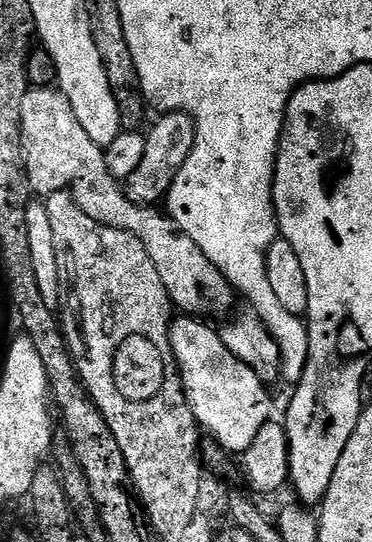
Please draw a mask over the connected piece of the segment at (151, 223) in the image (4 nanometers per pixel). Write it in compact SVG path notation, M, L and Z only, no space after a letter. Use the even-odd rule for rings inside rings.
M29 87L28 93L22 98L20 141L24 147L24 168L28 171L28 180L32 184L33 193L69 192L72 195L73 204L77 204L90 218L94 218L100 224L134 234L134 238L138 238L138 242L142 242L142 246L146 246L146 254L150 254L150 258L158 270L158 278L162 278L169 298L179 311L181 308L184 312L204 312L207 308L213 308L216 312L224 312L231 306L234 289L228 283L224 273L210 263L206 254L202 254L200 247L185 232L181 232L163 211L152 206L135 204L126 195L121 181L110 174L105 149L90 140L90 136L86 134L85 130L82 130L80 122L76 120L74 112L70 108L70 102L55 87Z

